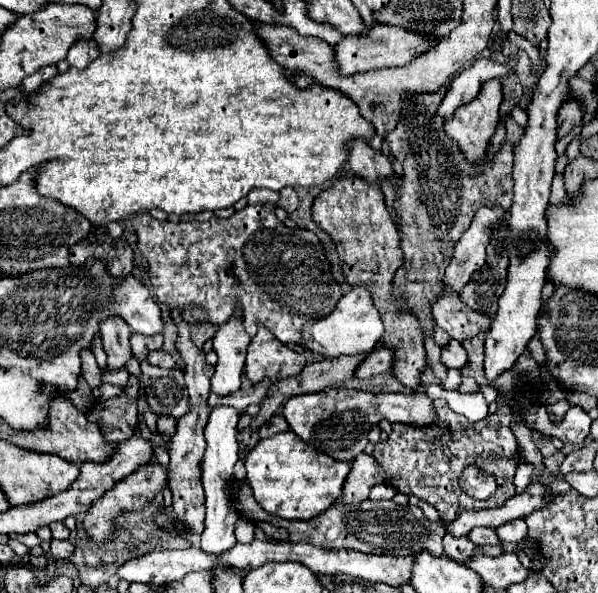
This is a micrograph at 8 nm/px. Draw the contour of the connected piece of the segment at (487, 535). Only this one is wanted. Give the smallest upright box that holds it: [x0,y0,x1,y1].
[468,528,498,546]

